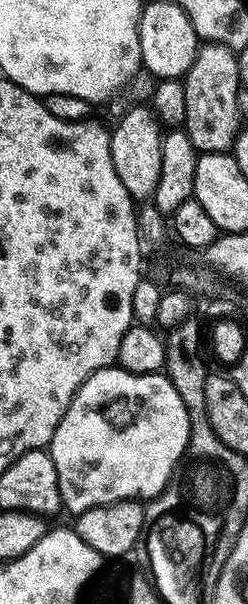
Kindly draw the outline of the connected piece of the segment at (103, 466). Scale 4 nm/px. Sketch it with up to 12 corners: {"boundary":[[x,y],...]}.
{"boundary":[[161,372],[76,391],[48,446],[65,512],[158,497],[190,420]]}

